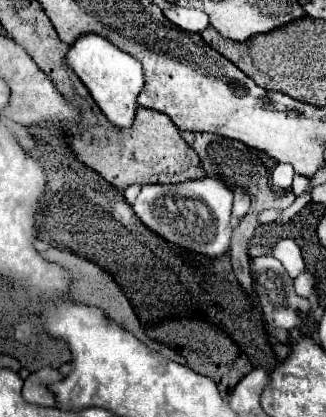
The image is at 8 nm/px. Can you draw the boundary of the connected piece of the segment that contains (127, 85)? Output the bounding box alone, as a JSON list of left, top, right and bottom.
[66,34,144,128]

